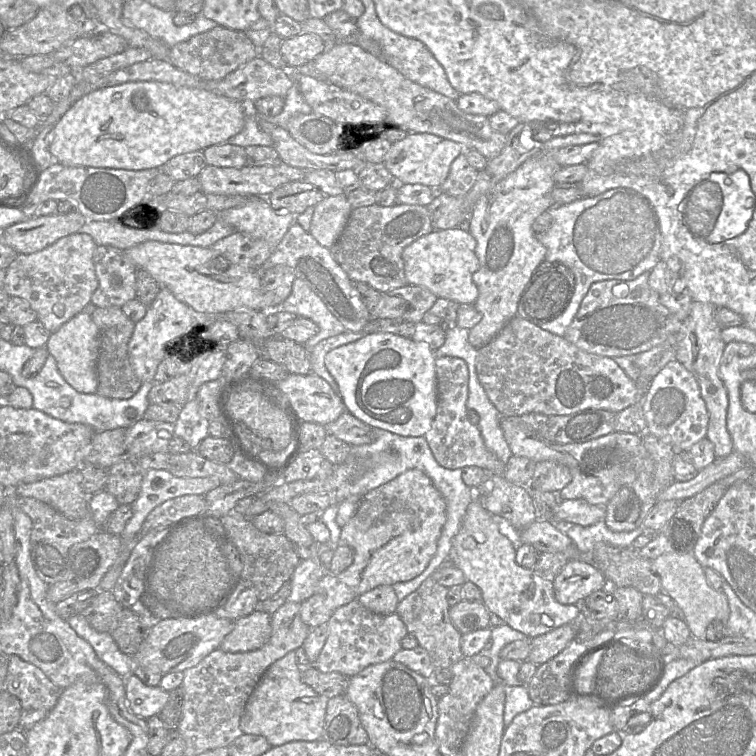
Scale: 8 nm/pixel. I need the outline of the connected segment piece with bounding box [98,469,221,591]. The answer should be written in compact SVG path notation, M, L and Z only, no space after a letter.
M149 469L144 472L141 489L139 496L133 503L133 515L127 522L123 533L120 535L123 539L123 549L119 553L118 558L108 572L102 578L98 590L112 591L115 583L120 576L123 567L136 542L138 542L138 532L140 531L143 522L145 521L148 514L158 505L165 501L176 498L183 495L202 495L204 496L209 491L218 487L220 482L216 478L199 477L199 478L187 478L187 477L176 477L167 470L162 469Z

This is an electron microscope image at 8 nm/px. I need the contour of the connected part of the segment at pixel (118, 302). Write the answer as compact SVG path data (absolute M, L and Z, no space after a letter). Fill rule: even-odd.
M96 245L93 262L98 287L91 304L99 308L120 307L136 298L137 267L125 250Z

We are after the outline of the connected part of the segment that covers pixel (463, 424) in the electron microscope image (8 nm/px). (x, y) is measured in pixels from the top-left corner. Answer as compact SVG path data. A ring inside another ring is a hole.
M436 357L437 412L430 430L424 438L437 462L448 469L480 467L486 473L503 475L506 465L485 446L478 426L467 418L469 370L467 363L458 357Z

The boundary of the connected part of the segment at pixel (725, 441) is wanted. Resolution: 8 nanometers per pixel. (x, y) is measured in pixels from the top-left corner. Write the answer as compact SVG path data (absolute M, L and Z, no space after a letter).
M693 301L691 310L678 333L676 359L696 378L701 396L709 414L707 438L714 445L716 458L723 458L734 451L727 428L728 394L719 373L725 343L715 319L716 307L705 302Z

